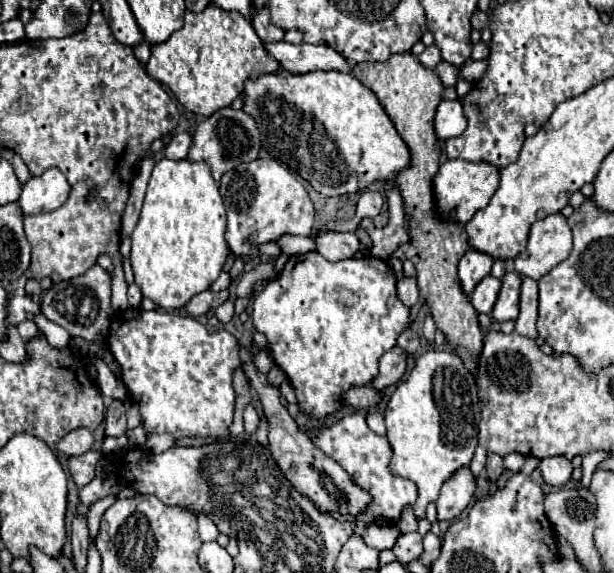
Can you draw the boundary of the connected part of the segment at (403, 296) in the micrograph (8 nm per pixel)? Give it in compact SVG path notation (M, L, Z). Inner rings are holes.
M401 279L397 283L397 297L407 305L407 307L413 307L417 301L419 301L419 289L417 289L417 281L415 279Z

